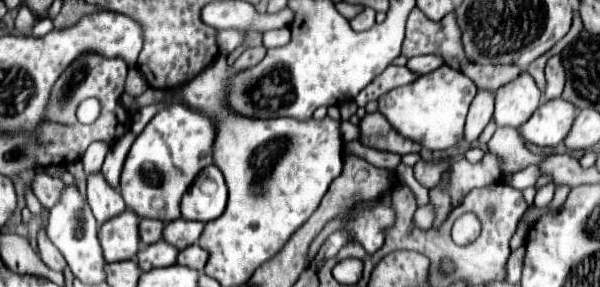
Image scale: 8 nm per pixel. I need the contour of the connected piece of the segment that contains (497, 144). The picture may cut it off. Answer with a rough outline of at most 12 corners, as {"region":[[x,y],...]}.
{"region":[[497,129],[487,143],[499,157],[503,175],[539,159],[517,129]]}

